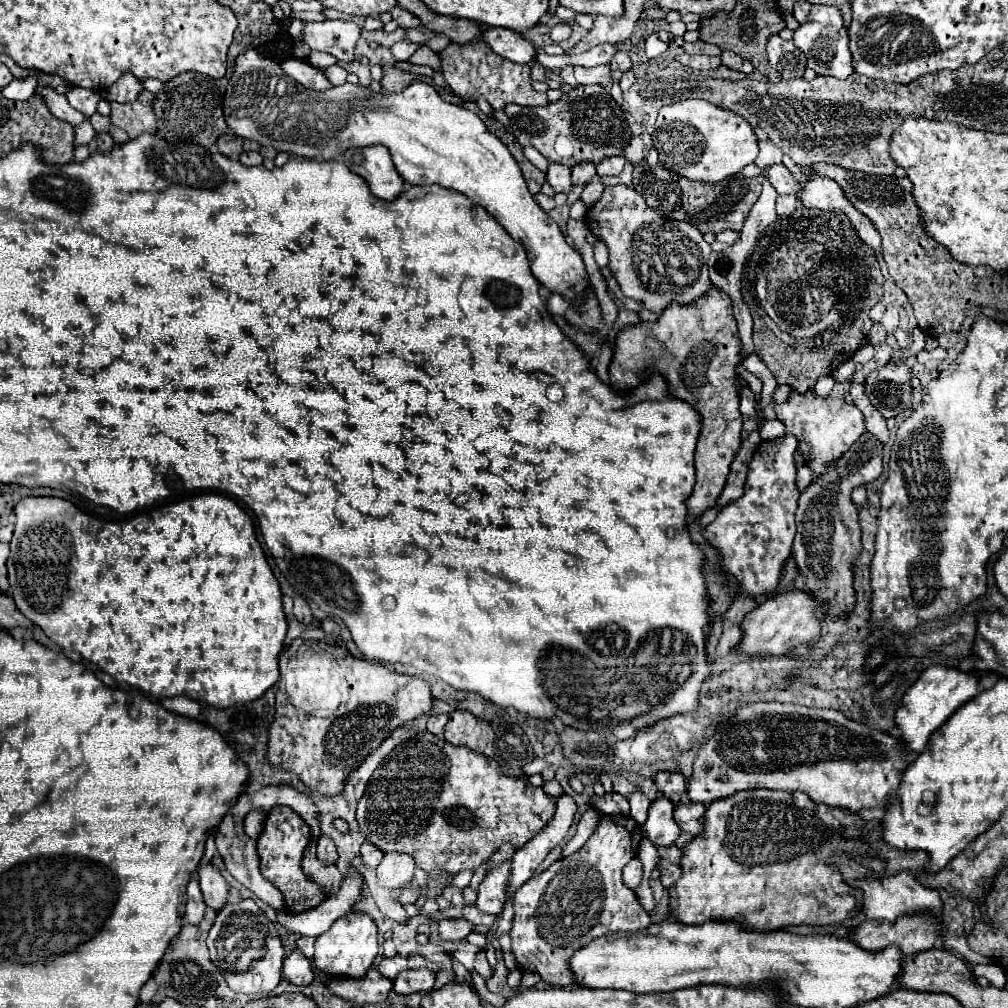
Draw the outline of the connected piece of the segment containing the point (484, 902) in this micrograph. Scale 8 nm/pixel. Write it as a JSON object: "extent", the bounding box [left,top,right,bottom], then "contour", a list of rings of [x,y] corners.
{"extent":[476,862,510,914],"contour":[[[504,862],[500,866],[496,866],[494,870],[490,870],[486,874],[486,878],[480,882],[478,886],[478,900],[476,900],[476,908],[484,914],[500,914],[502,906],[506,902],[506,880],[510,874],[510,862]]]}

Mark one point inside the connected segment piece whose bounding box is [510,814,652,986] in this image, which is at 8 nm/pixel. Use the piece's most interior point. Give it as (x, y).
(553, 918)

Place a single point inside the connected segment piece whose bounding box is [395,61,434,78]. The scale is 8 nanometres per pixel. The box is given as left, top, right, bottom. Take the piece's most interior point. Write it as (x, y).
(418, 70)

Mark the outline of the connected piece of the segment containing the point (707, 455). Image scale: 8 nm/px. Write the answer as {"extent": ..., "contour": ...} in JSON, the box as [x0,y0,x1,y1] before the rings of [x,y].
{"extent":[610,286,742,518],"contour":[[[716,286],[690,304],[672,302],[656,322],[624,326],[616,336],[610,362],[612,388],[624,392],[640,384],[650,372],[660,372],[670,382],[670,392],[690,402],[704,418],[696,446],[696,488],[688,498],[690,518],[716,504],[740,448],[742,414],[738,412],[740,382],[736,368],[742,360],[742,340],[732,312],[732,298]]]}

